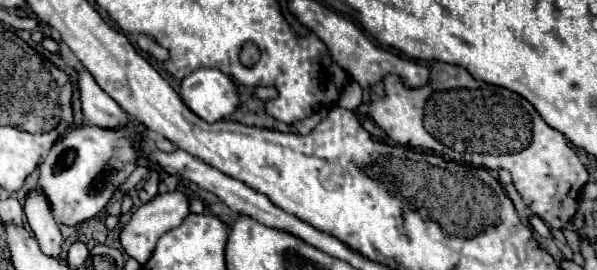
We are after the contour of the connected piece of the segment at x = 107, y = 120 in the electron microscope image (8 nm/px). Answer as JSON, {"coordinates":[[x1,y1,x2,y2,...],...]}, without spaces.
{"coordinates":[[86,69,78,73,78,89,80,89,82,111,88,125,96,125,102,129,120,129,128,125,130,117,108,93,100,89,100,85]]}

